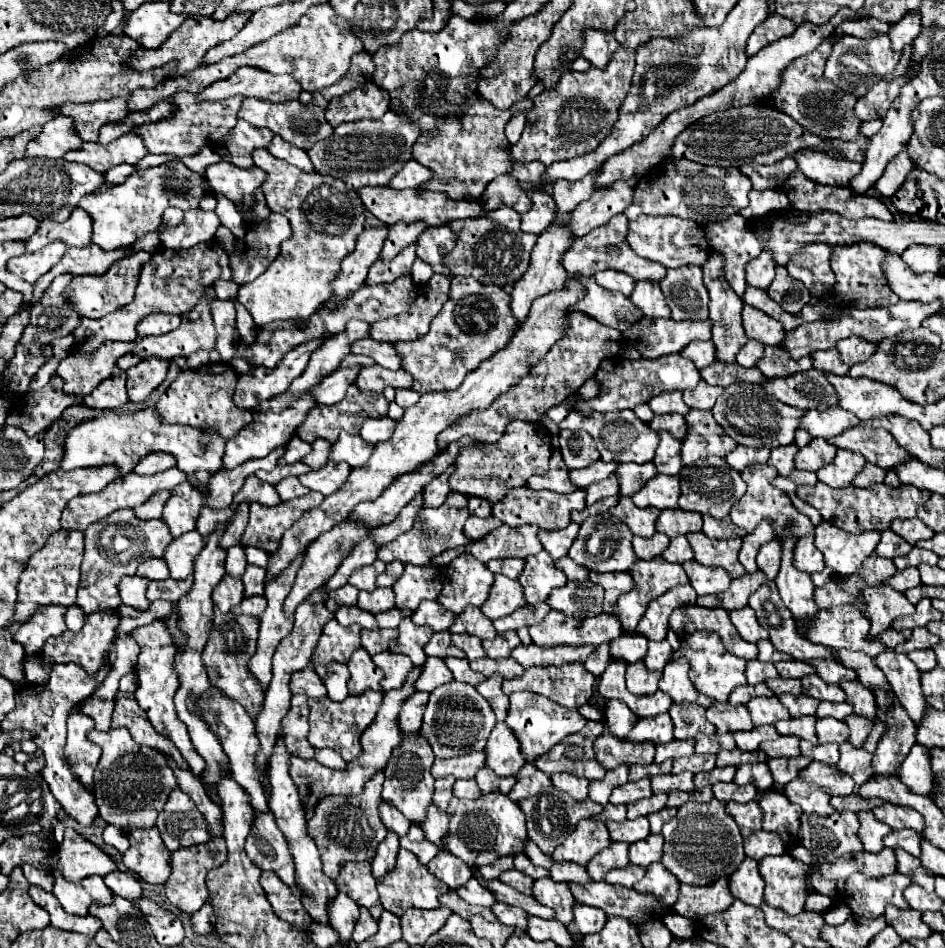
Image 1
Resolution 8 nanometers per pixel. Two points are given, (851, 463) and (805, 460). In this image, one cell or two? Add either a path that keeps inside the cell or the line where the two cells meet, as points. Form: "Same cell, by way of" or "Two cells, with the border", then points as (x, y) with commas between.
Two cells, with the border (816, 472), (817, 470), (820, 470), (823, 466), (826, 466), (827, 464), (833, 462), (838, 449)

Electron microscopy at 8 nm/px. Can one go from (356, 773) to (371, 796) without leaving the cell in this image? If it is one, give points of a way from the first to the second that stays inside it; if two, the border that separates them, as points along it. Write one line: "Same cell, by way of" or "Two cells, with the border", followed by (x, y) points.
Two cells, with the border (314, 809), (327, 796), (356, 796), (361, 794), (365, 784), (377, 772), (383, 771)

